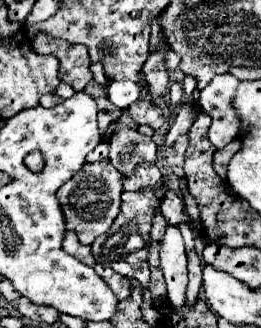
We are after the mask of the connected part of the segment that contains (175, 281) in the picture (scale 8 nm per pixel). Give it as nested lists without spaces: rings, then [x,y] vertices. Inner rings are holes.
[[[168,228],[160,246],[160,266],[165,280],[168,280],[168,302],[172,308],[186,304],[188,286],[188,260],[184,242],[178,228]]]

